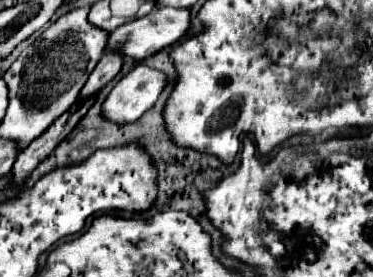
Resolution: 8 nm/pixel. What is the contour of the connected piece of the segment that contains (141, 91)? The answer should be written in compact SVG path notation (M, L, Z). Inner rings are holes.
M133 66L109 92L103 102L101 116L113 124L129 124L153 108L165 86L165 74L147 66Z

